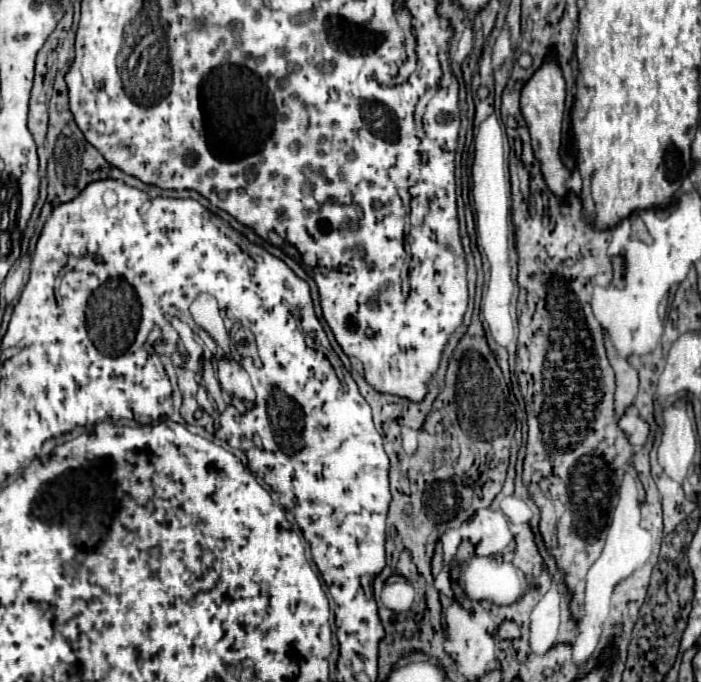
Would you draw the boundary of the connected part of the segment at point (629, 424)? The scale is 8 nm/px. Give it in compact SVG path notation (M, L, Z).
M628 411L620 421L618 425L622 427L622 431L626 433L628 441L636 447L642 447L646 441L648 441L648 435L650 435L650 425L646 421L642 421L642 417L638 417L638 413L634 411Z

